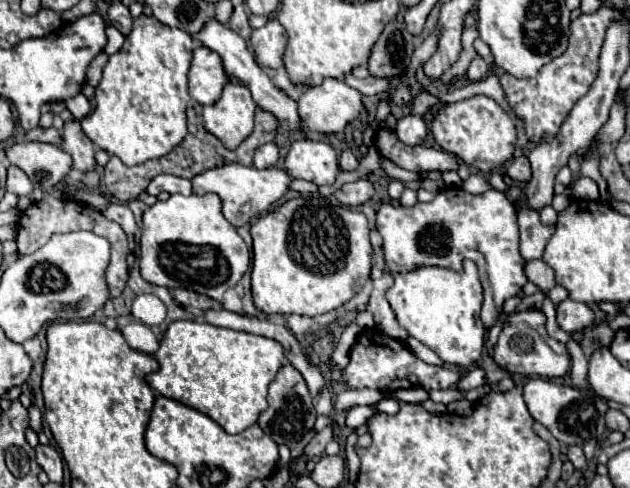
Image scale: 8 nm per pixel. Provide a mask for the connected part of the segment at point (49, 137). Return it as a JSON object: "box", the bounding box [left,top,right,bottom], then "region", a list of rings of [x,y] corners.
{"box":[26,126,60,146],"region":[[[36,126],[36,128],[32,128],[32,130],[26,132],[26,140],[50,142],[50,144],[60,146],[60,134],[58,134],[56,128],[42,128],[42,126]]]}

